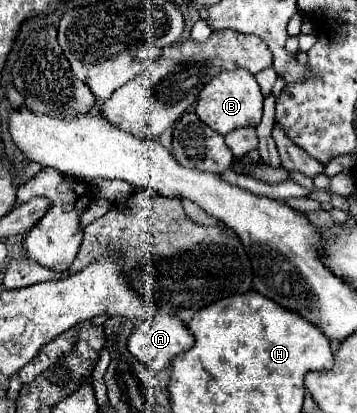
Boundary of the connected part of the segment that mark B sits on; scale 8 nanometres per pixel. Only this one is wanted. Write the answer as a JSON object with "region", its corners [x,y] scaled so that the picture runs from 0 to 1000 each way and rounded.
{"region":[[[683,167],[627,172],[627,177],[605,182],[560,220],[549,274],[599,317],[611,317],[616,327],[639,327],[644,317],[667,312],[667,308],[717,308],[734,288],[734,245],[739,245],[739,230],[706,177],[695,177]]]}

